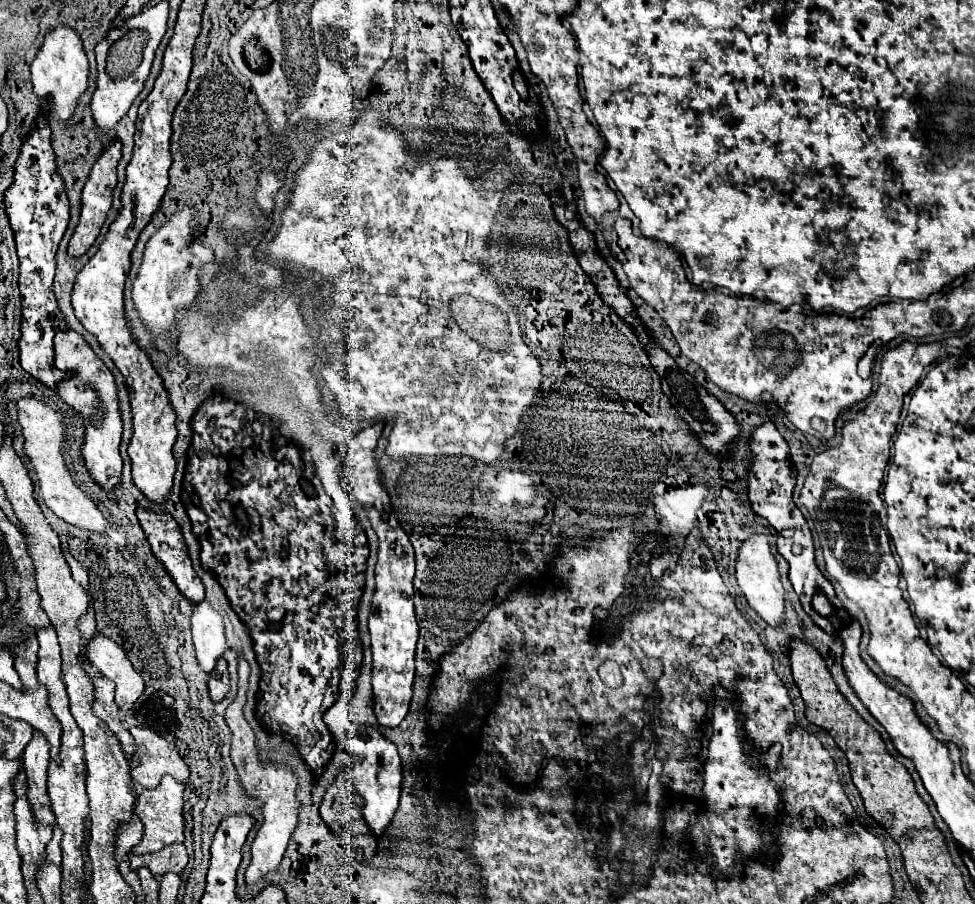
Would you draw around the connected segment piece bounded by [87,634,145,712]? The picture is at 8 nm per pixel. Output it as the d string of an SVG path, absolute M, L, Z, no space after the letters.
M97 634L89 644L87 644L87 658L89 662L99 668L99 672L115 682L115 702L121 710L129 710L135 700L143 694L145 684L139 672L133 668L129 662L127 654L123 652L121 646L117 646L113 640L107 636Z

